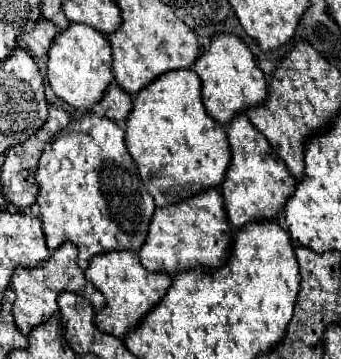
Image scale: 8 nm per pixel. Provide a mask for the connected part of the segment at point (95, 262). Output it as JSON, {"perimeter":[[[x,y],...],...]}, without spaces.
{"perimeter":[[[113,250],[93,256],[85,276],[107,300],[105,308],[95,314],[95,326],[117,338],[123,338],[131,328],[135,328],[143,318],[143,312],[147,314],[165,296],[171,284],[171,276],[167,272],[151,272],[143,268],[137,254],[131,250]]]}

